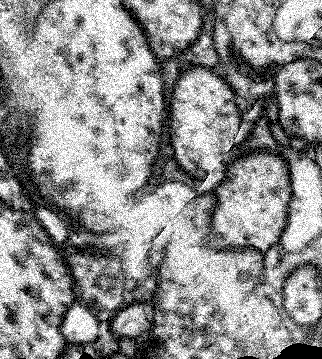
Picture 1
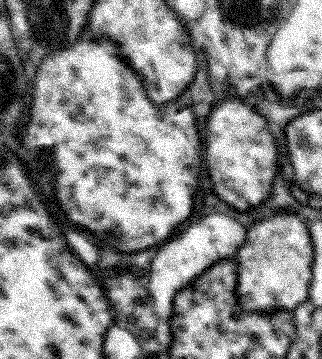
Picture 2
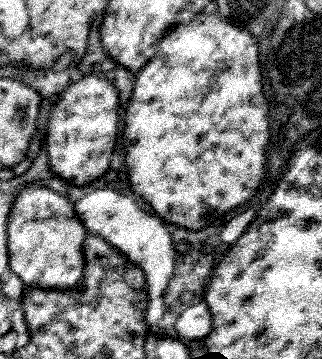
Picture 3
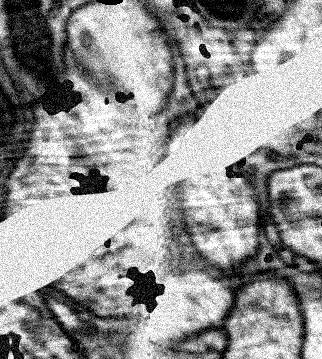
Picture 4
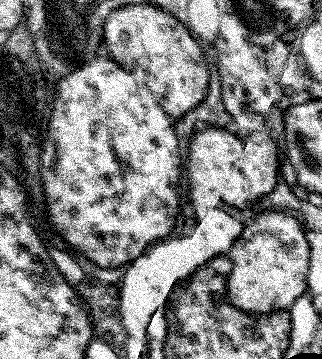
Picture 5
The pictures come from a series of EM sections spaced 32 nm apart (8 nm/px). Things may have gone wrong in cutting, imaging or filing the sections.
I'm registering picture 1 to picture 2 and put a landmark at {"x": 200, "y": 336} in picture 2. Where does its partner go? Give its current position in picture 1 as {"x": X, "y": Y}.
{"x": 187, "y": 289}

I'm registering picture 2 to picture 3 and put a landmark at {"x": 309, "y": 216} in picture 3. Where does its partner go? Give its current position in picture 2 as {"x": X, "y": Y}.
{"x": 11, "y": 234}

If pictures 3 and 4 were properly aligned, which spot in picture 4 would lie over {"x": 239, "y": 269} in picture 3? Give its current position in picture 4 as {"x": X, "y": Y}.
{"x": 56, "y": 353}

